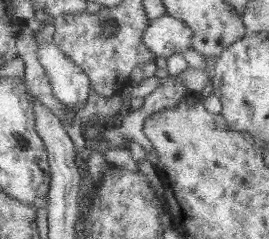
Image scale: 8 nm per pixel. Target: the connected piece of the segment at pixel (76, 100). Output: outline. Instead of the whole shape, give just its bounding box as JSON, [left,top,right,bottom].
[37,42,92,109]

